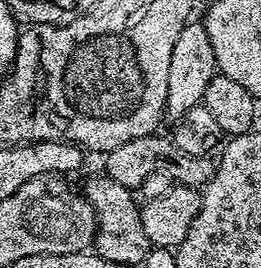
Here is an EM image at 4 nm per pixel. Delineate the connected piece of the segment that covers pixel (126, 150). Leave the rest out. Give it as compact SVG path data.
M155 132L148 136L140 136L137 140L128 140L128 144L120 144L120 148L112 148L105 155L106 170L105 177L116 180L116 184L124 184L124 188L137 191L137 186L142 186L146 178L153 174L163 174L171 178L171 183L179 186L193 186L201 188L214 174L216 165L213 157L193 158L184 152L180 152L169 137L161 138L161 133Z

